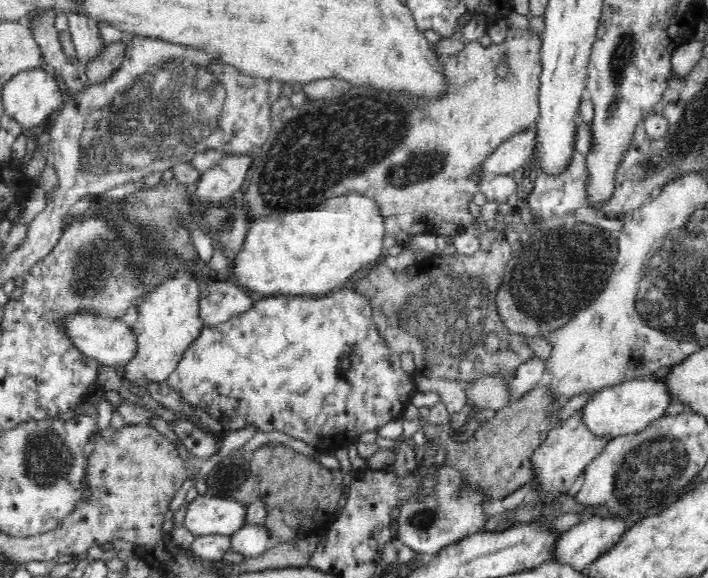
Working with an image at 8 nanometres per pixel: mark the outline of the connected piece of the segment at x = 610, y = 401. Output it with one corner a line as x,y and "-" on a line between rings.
656,375
633,378
626,382
605,386
592,393
590,400
582,407
584,423
598,435
610,434
616,438
620,435
634,434
662,418
672,402
674,402
674,395
664,378

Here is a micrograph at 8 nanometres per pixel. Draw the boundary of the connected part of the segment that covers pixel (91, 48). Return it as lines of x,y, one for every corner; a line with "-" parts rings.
68,14
67,16
76,56
84,65
90,60
94,60
104,50
106,42
104,42
100,27
95,20
90,20
87,16
79,14

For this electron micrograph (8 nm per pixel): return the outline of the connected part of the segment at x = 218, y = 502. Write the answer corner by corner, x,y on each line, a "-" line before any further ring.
200,496
188,506
184,525
192,536
232,536
246,525
246,506
236,500

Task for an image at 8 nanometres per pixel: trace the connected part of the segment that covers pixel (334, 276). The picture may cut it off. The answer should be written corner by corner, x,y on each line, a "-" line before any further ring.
360,192
328,198
320,208
285,212
272,216
258,216
250,223
242,249
233,256
231,265
234,281
259,298
278,295
311,298
318,294
326,296
348,286
349,278
356,272
372,269
381,264
387,255
384,248
385,219
380,205
374,198

